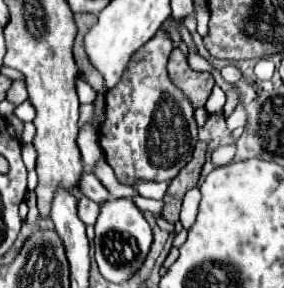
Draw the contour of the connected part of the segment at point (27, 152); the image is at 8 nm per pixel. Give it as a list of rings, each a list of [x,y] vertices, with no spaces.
[[[32,143],[22,144],[22,159],[28,171],[35,169],[37,153]]]

